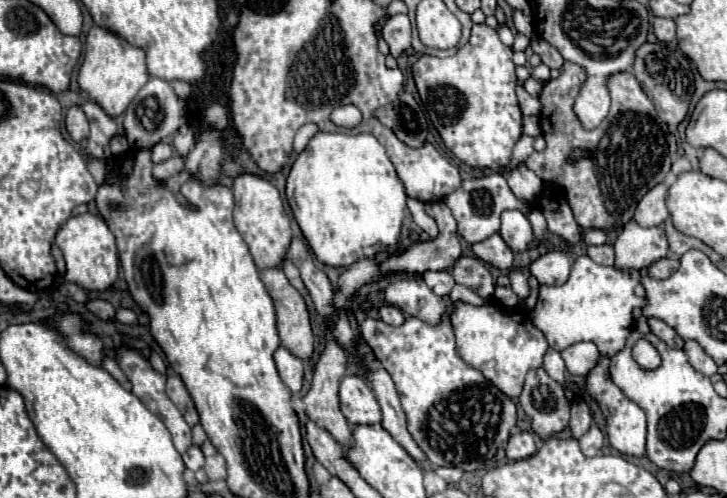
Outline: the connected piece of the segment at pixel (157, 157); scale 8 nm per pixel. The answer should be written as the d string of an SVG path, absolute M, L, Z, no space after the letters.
M157 143L157 145L151 149L151 157L153 157L153 163L161 163L161 161L167 161L171 155L173 155L173 147L171 147L171 145L167 145L167 143Z

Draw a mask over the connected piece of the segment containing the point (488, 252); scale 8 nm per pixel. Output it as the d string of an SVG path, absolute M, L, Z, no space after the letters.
M499 233L491 235L489 239L485 241L479 241L479 243L473 243L473 253L483 259L485 263L497 267L497 269L509 269L511 263L513 263L513 251L509 249L509 245L503 241L503 237Z

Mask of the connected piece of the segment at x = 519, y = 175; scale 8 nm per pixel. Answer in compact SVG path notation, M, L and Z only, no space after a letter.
M521 163L513 171L509 171L507 183L509 183L511 191L523 201L535 201L541 195L541 187L543 187L543 181L531 169L527 169L525 163Z

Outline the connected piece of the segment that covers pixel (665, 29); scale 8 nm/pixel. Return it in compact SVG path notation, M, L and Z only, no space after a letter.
M655 17L653 19L653 33L663 43L673 41L675 39L675 21L673 19L665 19L665 17Z

